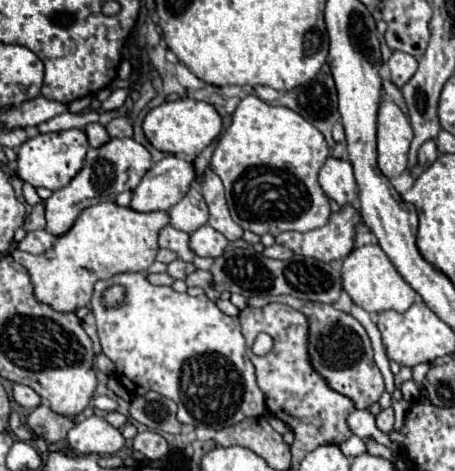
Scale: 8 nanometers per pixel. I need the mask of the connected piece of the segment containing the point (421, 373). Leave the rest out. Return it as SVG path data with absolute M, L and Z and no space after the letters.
M424 362L424 363L420 363L420 364L418 364L415 367L412 368L412 377L413 377L413 380L419 386L419 388L421 390L421 394L423 396L426 396L426 393L425 393L424 386L423 386L422 382L425 379L425 375L429 371L430 367L431 367L430 363Z

